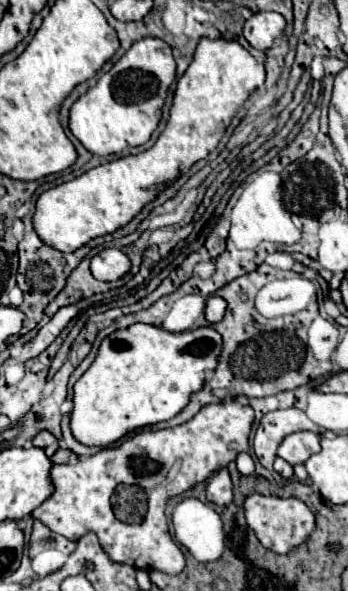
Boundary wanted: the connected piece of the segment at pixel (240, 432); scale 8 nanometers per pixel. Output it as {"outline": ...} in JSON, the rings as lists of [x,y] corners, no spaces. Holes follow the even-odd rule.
{"outline":[[[208,404],[192,420],[180,426],[144,430],[118,446],[102,448],[94,456],[58,464],[52,468],[56,490],[52,498],[44,500],[32,512],[32,516],[68,540],[80,540],[88,530],[94,532],[108,558],[116,564],[178,574],[184,570],[186,558],[180,544],[170,538],[164,516],[166,502],[168,498],[192,490],[196,484],[208,480],[208,500],[222,506],[230,504],[234,498],[234,486],[228,464],[234,462],[240,452],[248,450],[252,422],[254,410],[250,404]],[[118,484],[138,484],[146,490],[148,514],[140,524],[124,524],[114,516],[110,496]]]}

